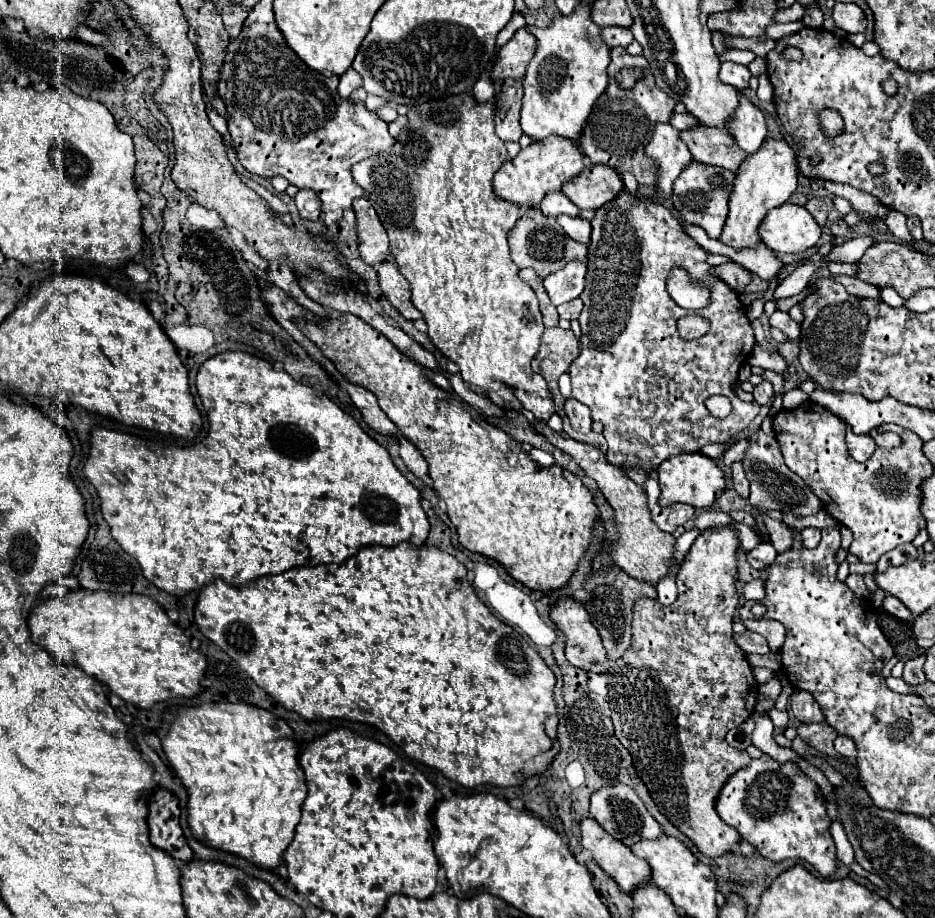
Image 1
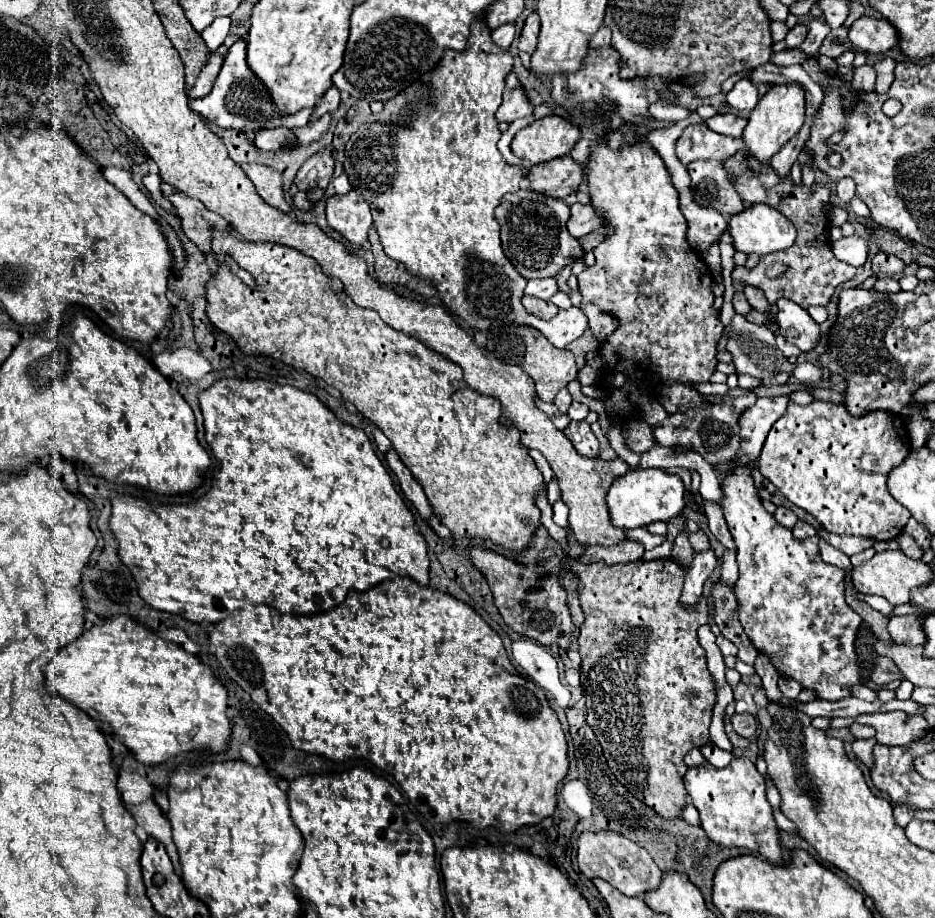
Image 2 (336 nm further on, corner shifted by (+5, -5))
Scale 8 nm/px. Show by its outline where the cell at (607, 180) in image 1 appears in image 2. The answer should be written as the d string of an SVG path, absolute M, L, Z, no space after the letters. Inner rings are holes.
M565 155L553 161L545 161L543 165L533 165L527 173L527 179L533 191L563 199L579 189L585 173L571 155Z

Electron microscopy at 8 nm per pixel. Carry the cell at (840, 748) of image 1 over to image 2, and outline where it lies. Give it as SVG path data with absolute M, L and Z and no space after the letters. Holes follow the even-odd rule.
M875 737L870 739L855 740L855 743L851 745L853 747L853 753L867 765L867 767L873 767L873 746L877 743Z

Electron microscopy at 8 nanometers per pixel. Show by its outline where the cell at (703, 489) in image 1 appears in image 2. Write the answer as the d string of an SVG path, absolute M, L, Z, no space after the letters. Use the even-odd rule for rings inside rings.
M629 469L625 475L617 477L607 491L605 503L609 509L611 523L621 529L647 527L655 521L669 521L681 515L685 507L685 487L679 475L667 475L661 469Z

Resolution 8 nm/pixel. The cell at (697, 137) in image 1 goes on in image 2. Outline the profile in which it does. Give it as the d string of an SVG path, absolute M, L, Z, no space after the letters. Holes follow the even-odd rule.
M739 151L733 157L729 157L725 161L725 169L729 173L735 175L735 189L741 195L743 201L747 203L767 203L775 209L779 209L797 229L797 239L795 245L791 245L785 251L773 253L773 259L779 259L787 265L787 273L779 279L767 279L765 277L765 267L759 263L753 271L741 271L741 267L737 267L733 271L733 279L745 285L753 285L759 287L769 303L777 303L781 297L787 297L791 301L795 301L797 305L801 305L803 309L811 307L811 305L827 305L833 297L835 287L843 285L845 281L853 279L857 275L857 269L839 261L833 253L831 253L831 241L829 241L829 213L823 209L825 203L829 203L831 197L831 189L829 185L821 185L821 183L813 183L811 187L803 185L803 183L795 183L791 179L791 175L787 177L779 177L772 167L763 167L760 173L755 174L751 169L747 169L747 151Z

